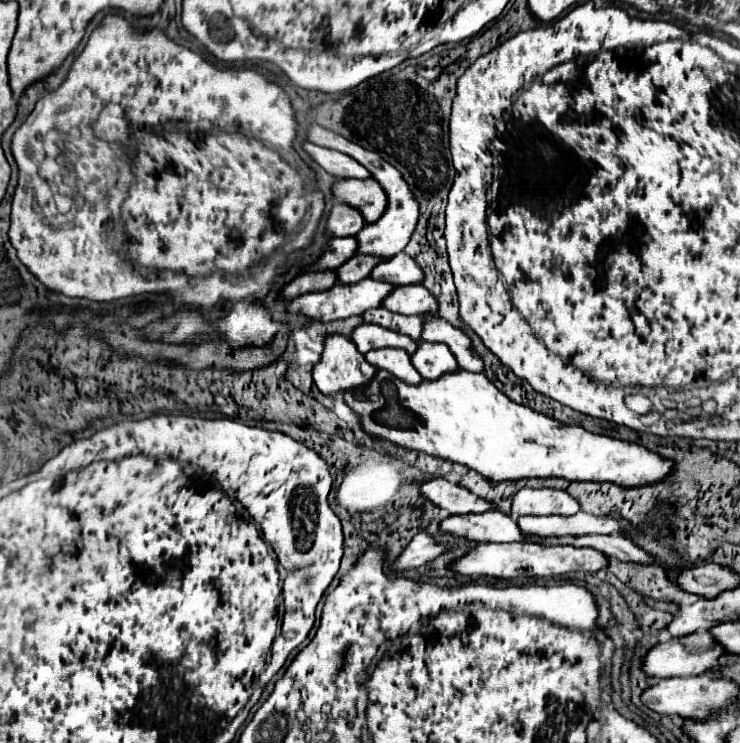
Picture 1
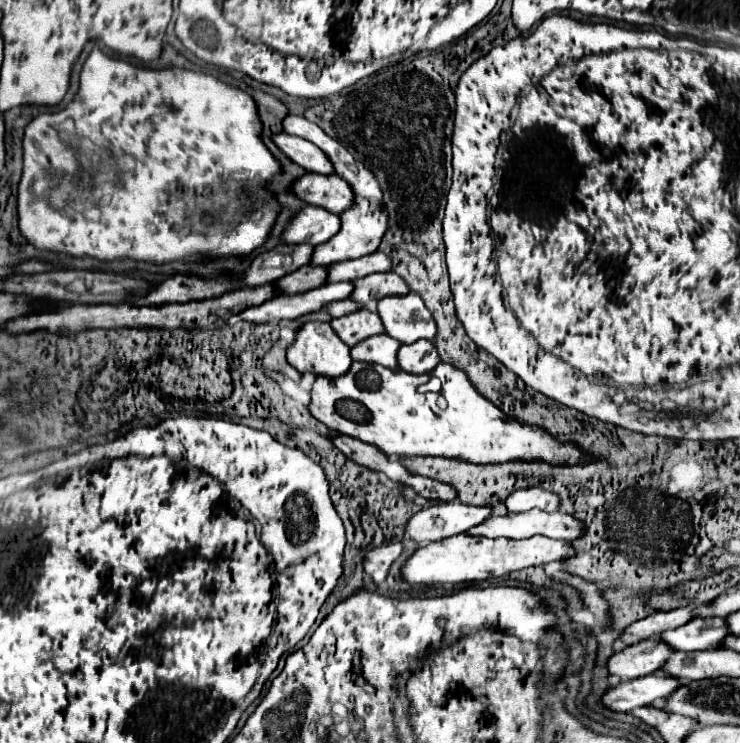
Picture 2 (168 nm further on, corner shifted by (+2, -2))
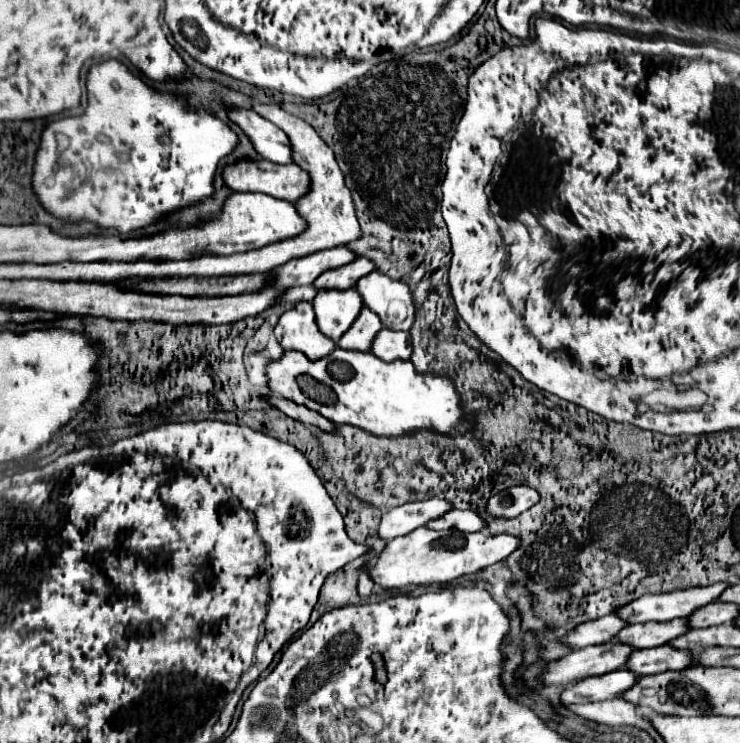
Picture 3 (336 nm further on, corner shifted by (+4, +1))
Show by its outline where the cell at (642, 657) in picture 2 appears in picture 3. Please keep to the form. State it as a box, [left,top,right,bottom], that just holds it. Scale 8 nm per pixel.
[542,642,634,686]

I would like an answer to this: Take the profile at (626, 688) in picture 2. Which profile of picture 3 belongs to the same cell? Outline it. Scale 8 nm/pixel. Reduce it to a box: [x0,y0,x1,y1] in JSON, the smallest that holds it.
[562,668,638,704]

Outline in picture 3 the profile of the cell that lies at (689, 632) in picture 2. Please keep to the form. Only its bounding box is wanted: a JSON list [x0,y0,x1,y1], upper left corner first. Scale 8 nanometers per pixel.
[618,620,688,648]

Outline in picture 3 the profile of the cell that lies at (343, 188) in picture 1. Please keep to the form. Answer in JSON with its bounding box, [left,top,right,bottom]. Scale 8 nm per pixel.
[224,162,310,202]

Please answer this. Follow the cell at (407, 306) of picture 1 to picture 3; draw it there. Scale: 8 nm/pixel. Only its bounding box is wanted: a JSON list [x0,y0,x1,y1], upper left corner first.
[314,256,376,290]

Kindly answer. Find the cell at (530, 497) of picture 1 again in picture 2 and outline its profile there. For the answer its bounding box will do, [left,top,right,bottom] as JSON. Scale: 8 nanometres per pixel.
[506,487,558,513]

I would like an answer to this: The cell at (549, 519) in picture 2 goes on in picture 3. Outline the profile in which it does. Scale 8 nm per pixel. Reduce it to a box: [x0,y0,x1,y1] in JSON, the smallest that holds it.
[426,510,488,532]

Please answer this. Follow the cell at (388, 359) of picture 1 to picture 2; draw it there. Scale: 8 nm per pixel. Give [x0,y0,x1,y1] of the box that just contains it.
[350,333,400,369]

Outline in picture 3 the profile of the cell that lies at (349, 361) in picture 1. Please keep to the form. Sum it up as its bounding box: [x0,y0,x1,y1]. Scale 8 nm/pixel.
[274,302,336,360]

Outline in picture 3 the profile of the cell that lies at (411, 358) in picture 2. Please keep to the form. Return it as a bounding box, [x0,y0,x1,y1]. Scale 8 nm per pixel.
[372,328,412,362]

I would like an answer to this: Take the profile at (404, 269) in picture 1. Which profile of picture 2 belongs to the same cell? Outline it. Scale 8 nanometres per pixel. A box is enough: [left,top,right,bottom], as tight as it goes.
[326,251,392,283]

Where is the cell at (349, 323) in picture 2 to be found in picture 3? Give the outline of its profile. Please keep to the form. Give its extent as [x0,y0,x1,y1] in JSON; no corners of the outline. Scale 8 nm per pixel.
[314,290,362,342]

